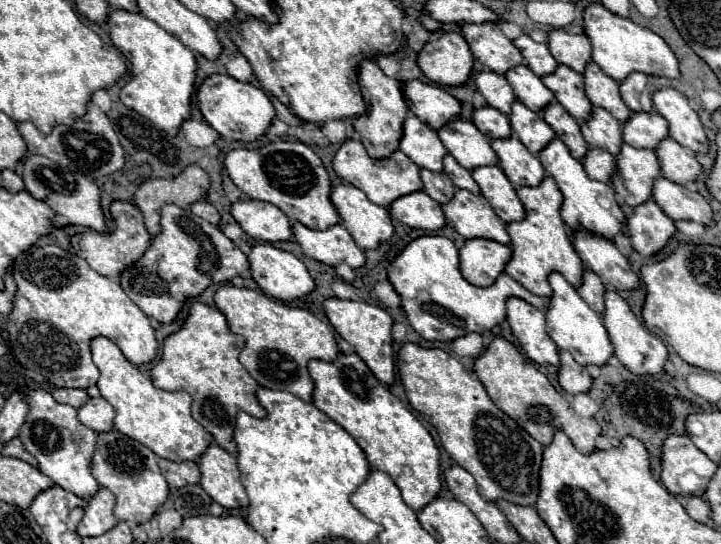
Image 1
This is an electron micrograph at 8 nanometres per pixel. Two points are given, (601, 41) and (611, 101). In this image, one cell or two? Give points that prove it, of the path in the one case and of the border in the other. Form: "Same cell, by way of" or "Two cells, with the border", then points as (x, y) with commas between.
Two cells, with the border (592, 61), (597, 66), (600, 66), (601, 70), (605, 71), (605, 74), (608, 74), (613, 80), (620, 83)

